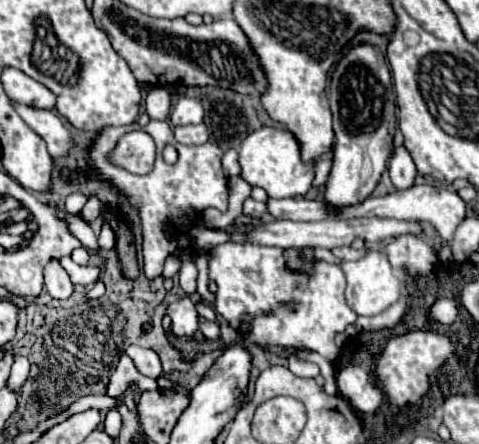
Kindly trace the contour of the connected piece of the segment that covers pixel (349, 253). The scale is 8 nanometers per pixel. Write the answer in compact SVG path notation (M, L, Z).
M336 247L336 249L332 249L332 253L334 253L338 259L342 259L342 261L356 261L356 259L360 259L360 255L366 255L366 251L368 251L368 249L356 251L356 249L352 249L352 247Z

